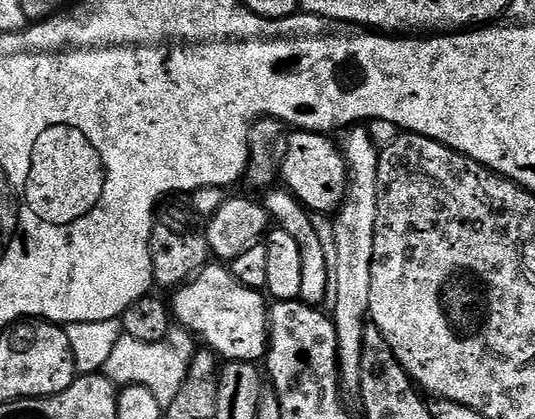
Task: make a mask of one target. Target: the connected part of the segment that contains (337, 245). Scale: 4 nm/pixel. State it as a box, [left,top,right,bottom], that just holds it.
[331,126,379,393]

